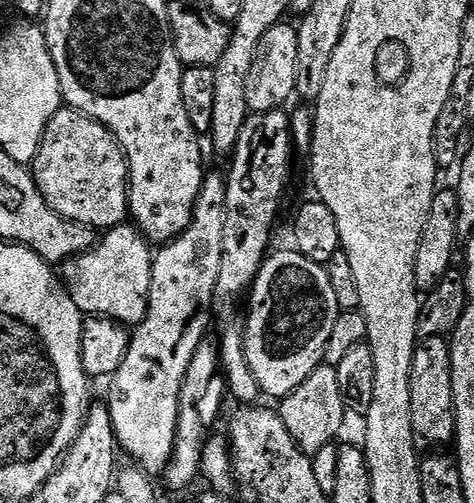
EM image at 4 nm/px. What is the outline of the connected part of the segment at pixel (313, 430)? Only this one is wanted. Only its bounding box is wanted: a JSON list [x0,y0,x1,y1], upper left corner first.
[279,365,347,457]

